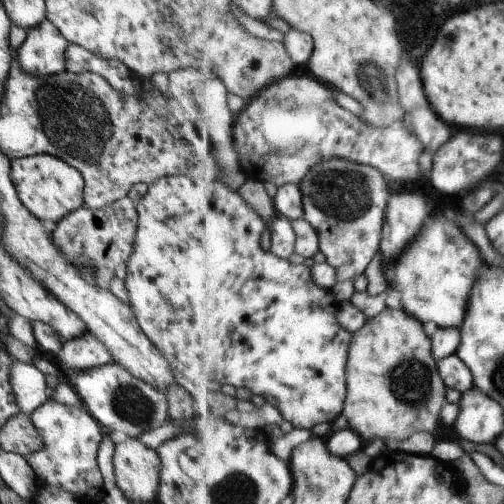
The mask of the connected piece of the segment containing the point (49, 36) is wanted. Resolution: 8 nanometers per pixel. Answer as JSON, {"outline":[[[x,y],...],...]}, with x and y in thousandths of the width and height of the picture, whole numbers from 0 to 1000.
{"outline":[[[87,38],[75,52],[54,60],[52,77],[34,97],[34,121],[60,147],[97,153],[131,139],[133,91],[113,52]]]}

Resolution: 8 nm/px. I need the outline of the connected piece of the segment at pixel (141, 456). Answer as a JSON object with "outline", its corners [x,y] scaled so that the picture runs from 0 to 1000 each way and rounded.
{"outline":[[[242,867],[232,873],[224,899],[224,933],[232,962],[244,972],[254,996],[310,994],[319,917],[310,891],[300,891],[278,873]]]}

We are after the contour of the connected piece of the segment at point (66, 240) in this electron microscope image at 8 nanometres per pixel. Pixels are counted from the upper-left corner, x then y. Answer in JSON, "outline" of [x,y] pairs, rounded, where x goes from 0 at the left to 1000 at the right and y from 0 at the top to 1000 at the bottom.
{"outline":[[[250,389],[200,415],[159,411],[113,440],[113,452],[103,460],[105,478],[135,516],[153,524],[175,565],[218,575],[218,562],[230,550],[230,528],[250,524],[264,502],[272,458],[268,403]]]}

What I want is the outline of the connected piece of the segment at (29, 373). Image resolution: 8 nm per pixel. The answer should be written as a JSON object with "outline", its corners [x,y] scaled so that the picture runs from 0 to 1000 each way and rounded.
{"outline":[[[30,714],[22,722],[18,756],[44,819],[60,823],[97,792],[91,746],[67,724]]]}

